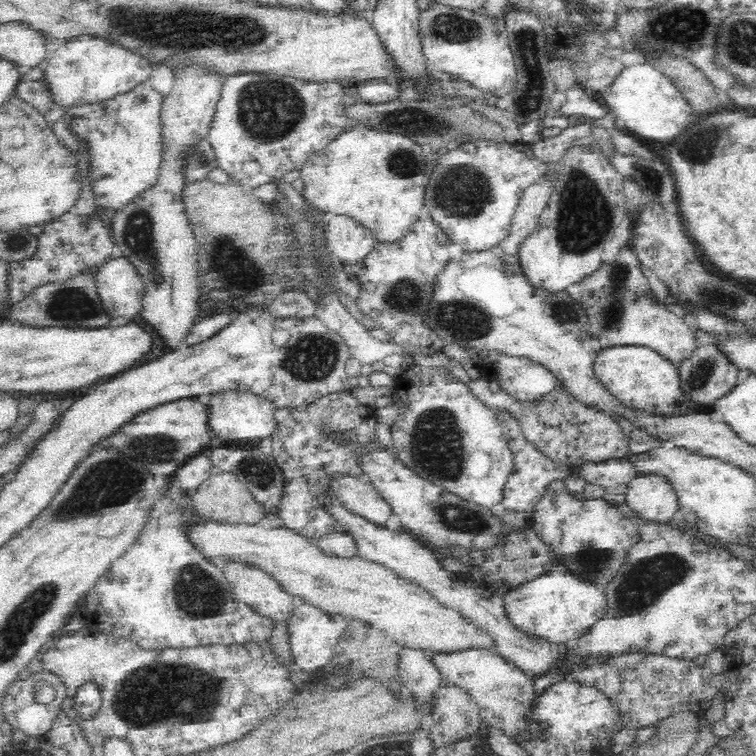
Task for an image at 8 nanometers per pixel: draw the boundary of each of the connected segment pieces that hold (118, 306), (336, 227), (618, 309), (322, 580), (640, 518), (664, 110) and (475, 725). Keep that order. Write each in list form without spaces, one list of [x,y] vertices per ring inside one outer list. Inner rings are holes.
[[[115,255],[104,261],[95,274],[96,292],[109,320],[138,322],[145,284],[128,259]]]
[[[334,216],[327,224],[327,245],[343,264],[362,260],[374,248],[377,240],[371,228],[352,220],[352,216]]]
[[[627,244],[616,252],[615,262],[604,262],[594,272],[578,280],[582,284],[580,300],[582,304],[586,304],[588,332],[597,336],[604,349],[621,346],[648,347],[678,363],[680,358],[690,356],[701,337],[681,311],[676,312],[676,308],[672,306],[672,312],[670,306],[662,304],[656,298],[638,262],[640,260],[635,248]]]
[[[199,521],[189,534],[194,542],[202,542],[201,546],[206,548],[205,556],[216,558],[216,556],[231,556],[242,562],[255,564],[263,568],[274,580],[277,580],[282,589],[294,596],[296,601],[311,602],[330,614],[345,614],[350,618],[360,618],[359,621],[370,622],[376,628],[382,628],[388,632],[388,636],[396,638],[402,646],[412,648],[425,648],[437,653],[455,653],[469,650],[494,649],[501,654],[495,646],[495,636],[487,629],[480,626],[465,614],[447,604],[440,604],[438,598],[434,598],[428,588],[418,586],[416,582],[410,582],[406,578],[396,578],[392,570],[388,570],[381,562],[374,562],[362,556],[354,554],[348,558],[326,556],[314,542],[296,531],[286,528],[262,528],[258,524],[226,524],[211,521]]]
[[[637,476],[630,482],[626,496],[621,500],[628,509],[635,515],[634,522],[639,525],[640,522],[645,524],[666,524],[678,509],[677,495],[672,486],[664,478],[658,476]]]
[[[648,62],[624,66],[612,84],[600,94],[601,103],[612,113],[618,127],[642,140],[672,142],[690,124],[700,118],[682,92],[658,68]]]
[[[442,683],[442,685],[438,687],[433,694],[437,697],[437,705],[435,711],[431,714],[432,722],[428,723],[428,725],[432,732],[433,743],[436,747],[452,744],[452,742],[456,742],[456,740],[466,739],[473,733],[476,733],[479,729],[485,727],[476,701],[461,686]]]

